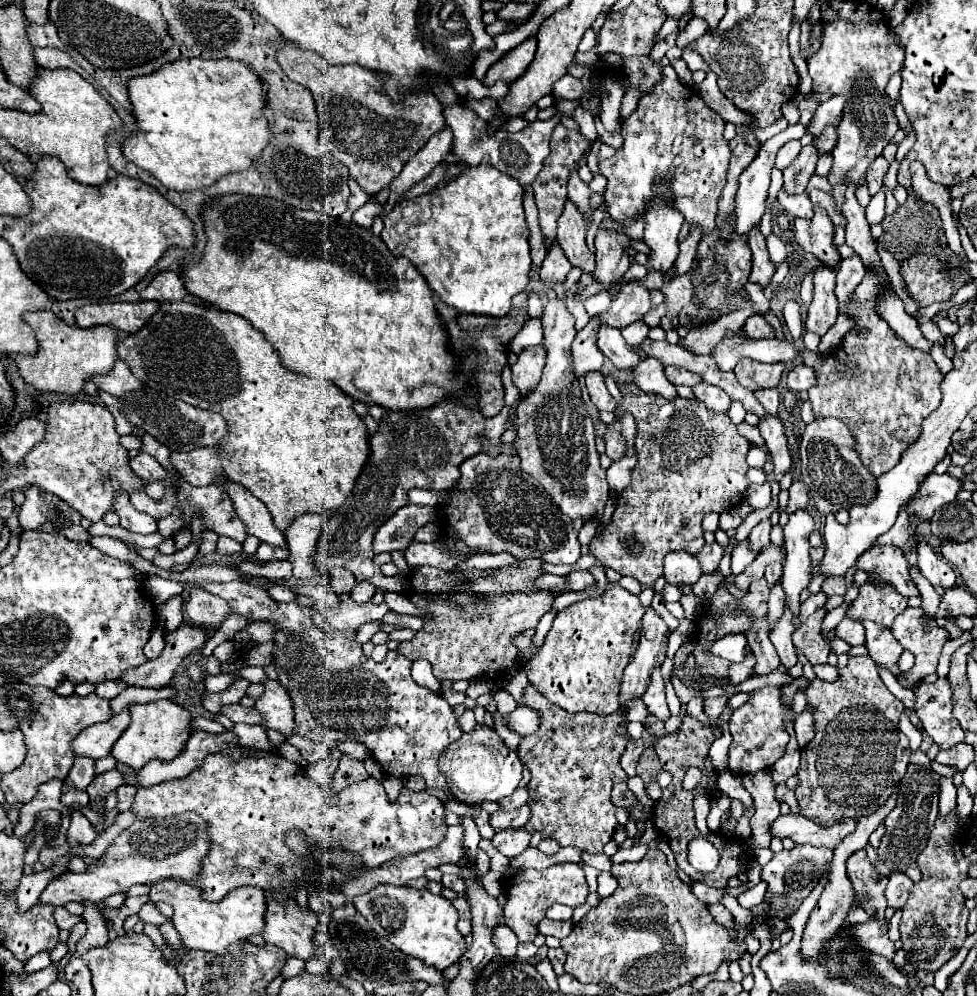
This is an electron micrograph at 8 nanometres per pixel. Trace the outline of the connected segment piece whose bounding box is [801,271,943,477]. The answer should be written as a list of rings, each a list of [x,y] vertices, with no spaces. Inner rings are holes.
[[[875,271],[875,279],[867,273],[859,289],[855,289],[855,301],[847,305],[847,315],[855,317],[857,327],[847,333],[841,349],[825,355],[823,361],[817,361],[807,349],[801,350],[804,364],[817,373],[817,385],[809,389],[815,417],[841,419],[855,437],[861,461],[875,477],[899,463],[899,449],[915,443],[921,433],[921,421],[941,403],[939,385],[943,381],[933,357],[895,337],[891,327],[871,309],[871,293],[875,293],[875,285],[883,285],[883,277],[885,271]],[[859,329],[865,329],[865,335],[857,335]]]

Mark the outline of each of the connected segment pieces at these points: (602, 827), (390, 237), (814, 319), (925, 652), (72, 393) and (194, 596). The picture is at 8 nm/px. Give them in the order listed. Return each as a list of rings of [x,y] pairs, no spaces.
[[[531,683],[525,687],[523,705],[529,705],[541,711],[541,727],[535,735],[523,737],[519,743],[519,757],[529,767],[529,807],[531,819],[525,823],[529,833],[541,831],[543,837],[557,839],[561,847],[575,845],[587,853],[601,853],[603,845],[611,841],[617,819],[615,805],[611,803],[611,787],[617,781],[627,781],[627,773],[619,765],[619,757],[625,751],[627,741],[631,739],[627,733],[627,711],[619,709],[611,715],[601,713],[567,713],[565,709],[553,705],[545,695],[541,695]]]
[[[479,165],[479,169],[469,169],[467,173],[455,177],[453,181],[445,183],[443,187],[437,187],[433,189],[431,193],[425,193],[425,195],[419,195],[415,199],[401,199],[395,209],[383,217],[383,231],[381,231],[381,239],[385,241],[385,245],[391,249],[391,253],[395,257],[405,257],[409,259],[417,269],[419,273],[427,279],[429,287],[433,289],[433,293],[437,293],[437,297],[455,307],[459,313],[473,313],[473,315],[491,315],[491,317],[503,317],[509,313],[511,309],[511,297],[521,293],[527,283],[529,283],[529,269],[531,269],[531,257],[529,257],[529,243],[527,243],[527,237],[529,237],[529,229],[527,229],[527,223],[525,223],[525,215],[523,215],[523,189],[519,189],[519,181],[507,177],[505,173],[499,173],[495,167],[491,165]]]
[[[823,265],[815,271],[815,297],[807,309],[805,329],[825,335],[837,319],[837,297],[835,297],[835,275],[837,269]]]
[[[907,607],[903,613],[899,613],[891,633],[903,645],[903,649],[909,649],[915,655],[915,667],[899,675],[899,685],[905,689],[935,671],[937,657],[949,639],[949,631],[939,627],[933,617],[927,617],[921,607]]]
[[[51,311],[25,313],[23,321],[35,329],[35,337],[39,341],[39,353],[15,355],[11,359],[17,363],[21,377],[39,391],[51,391],[51,393],[63,393],[67,397],[77,397],[79,393],[83,393],[85,381],[89,381],[93,375],[111,373],[115,363],[119,361],[117,331],[111,327],[99,325],[91,329],[81,329],[77,325],[63,323]]]
[[[191,585],[189,601],[185,603],[183,611],[187,613],[189,623],[195,627],[219,627],[233,613],[225,599],[207,593],[201,585]]]

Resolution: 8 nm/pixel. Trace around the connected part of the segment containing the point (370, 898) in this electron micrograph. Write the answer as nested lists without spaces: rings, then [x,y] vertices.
[[[379,885],[369,893],[355,897],[353,905],[369,921],[371,929],[389,939],[397,949],[439,971],[453,965],[465,953],[463,935],[457,931],[457,911],[451,901],[441,895],[433,895],[427,889]]]

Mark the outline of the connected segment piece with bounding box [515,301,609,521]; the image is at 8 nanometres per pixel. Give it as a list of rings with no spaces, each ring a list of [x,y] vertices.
[[[547,301],[541,315],[541,323],[543,323],[543,345],[547,349],[543,377],[537,383],[537,387],[517,405],[515,445],[521,459],[521,469],[531,477],[535,477],[545,487],[545,491],[553,497],[563,515],[567,515],[569,519],[591,521],[605,509],[605,501],[609,499],[609,489],[607,489],[605,471],[599,465],[599,453],[595,449],[595,431],[581,397],[581,385],[579,381],[575,381],[575,375],[571,373],[571,343],[577,335],[575,321],[563,301]]]

